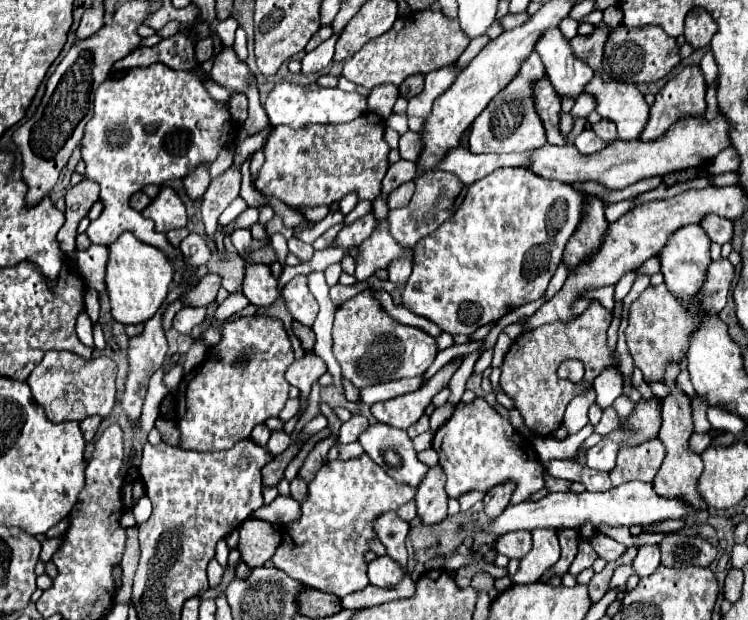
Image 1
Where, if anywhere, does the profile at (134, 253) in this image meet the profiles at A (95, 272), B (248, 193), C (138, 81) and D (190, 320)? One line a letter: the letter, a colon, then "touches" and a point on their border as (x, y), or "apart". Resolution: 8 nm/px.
A: touches (104, 268)
B: apart
C: touches (142, 241)
D: apart

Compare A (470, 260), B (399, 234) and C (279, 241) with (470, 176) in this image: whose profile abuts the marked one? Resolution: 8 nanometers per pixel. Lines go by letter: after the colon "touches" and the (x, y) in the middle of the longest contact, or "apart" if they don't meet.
A: touches (493, 171)
B: touches (453, 173)
C: apart

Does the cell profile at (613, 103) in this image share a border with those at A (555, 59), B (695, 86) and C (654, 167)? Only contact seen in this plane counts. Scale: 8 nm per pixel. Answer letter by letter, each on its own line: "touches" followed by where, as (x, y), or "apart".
A: touches (588, 82)
B: touches (644, 124)
C: touches (627, 140)

